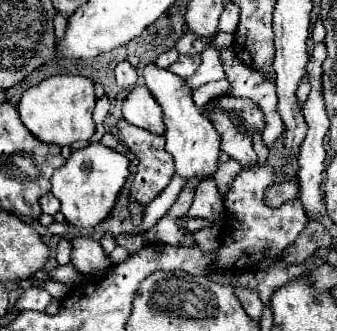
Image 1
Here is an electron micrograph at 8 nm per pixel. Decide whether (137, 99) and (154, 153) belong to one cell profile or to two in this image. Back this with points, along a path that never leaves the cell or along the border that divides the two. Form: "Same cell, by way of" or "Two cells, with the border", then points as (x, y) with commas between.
Two cells, with the border (120, 117), (124, 117), (134, 126), (163, 135)

